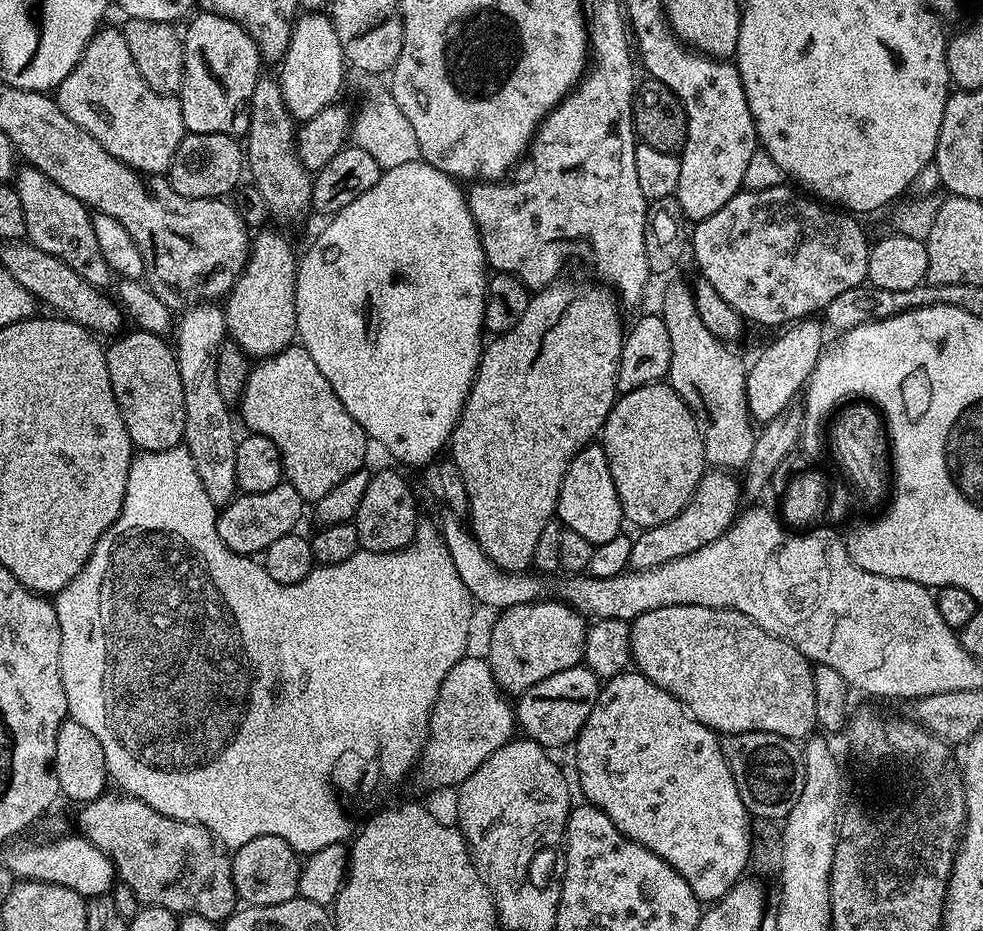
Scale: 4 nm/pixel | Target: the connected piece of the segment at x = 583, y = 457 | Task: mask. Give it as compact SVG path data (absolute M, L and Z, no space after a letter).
M603 443L587 444L570 462L566 478L562 478L556 516L563 527L582 534L582 538L589 540L593 546L610 542L610 538L621 535L620 524L625 523L625 518L614 490L614 478L610 478L610 462L606 462Z

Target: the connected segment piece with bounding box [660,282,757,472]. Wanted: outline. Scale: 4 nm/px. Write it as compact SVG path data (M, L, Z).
M674 282L665 290L660 315L670 337L668 383L696 415L705 461L720 470L738 472L745 469L757 438L746 402L747 363L706 330L687 283Z

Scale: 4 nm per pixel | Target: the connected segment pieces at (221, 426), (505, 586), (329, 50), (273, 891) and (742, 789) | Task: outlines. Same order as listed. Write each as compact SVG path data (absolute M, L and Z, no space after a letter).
M201 302L193 304L183 313L184 317L179 317L178 323L174 328L174 351L176 354L176 361L178 362L178 374L182 374L182 394L186 398L186 430L184 431L183 443L186 445L188 453L194 458L194 466L198 470L198 478L202 478L202 486L206 486L206 494L210 494L210 502L214 502L217 506L229 504L232 497L237 495L238 489L236 486L236 475L234 474L234 454L236 453L236 441L238 439L238 432L232 429L232 416L230 413L230 405L218 394L217 378L218 375L218 350L220 343L226 339L226 329L224 327L224 309L216 302Z
M448 514L444 521L439 521L438 527L440 537L444 539L446 550L450 552L450 562L454 562L454 570L458 570L458 578L462 578L462 583L471 594L473 601L477 605L485 604L488 608L503 610L510 606L522 606L535 600L542 600L553 595L552 588L548 584L543 584L539 580L541 577L528 576L527 571L503 572L497 567L494 561L480 548L480 543L467 527L464 528L457 517Z
M308 10L297 15L288 49L283 60L279 61L278 68L282 98L293 120L303 122L314 118L318 110L333 103L344 84L346 61L342 54L342 42L338 42L338 34L334 34L331 15L320 10Z
M263 836L246 842L231 853L232 881L236 895L245 905L261 908L297 899L300 890L301 857L282 838Z
M733 732L725 735L720 742L720 749L730 766L730 774L738 786L738 794L753 816L761 816L764 820L783 821L794 809L798 796L803 792L804 754L801 745L794 740L769 732Z

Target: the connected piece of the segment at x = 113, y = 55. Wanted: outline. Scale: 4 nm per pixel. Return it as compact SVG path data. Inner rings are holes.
M108 27L96 31L78 66L55 89L56 104L70 122L98 138L105 150L127 168L145 174L167 173L174 150L186 134L182 106L176 96L163 96L146 86L126 47L123 31Z

